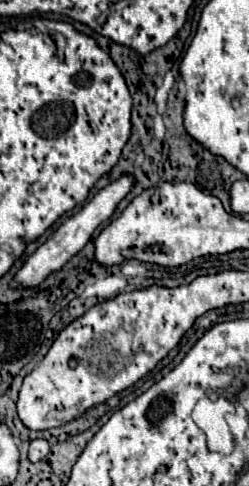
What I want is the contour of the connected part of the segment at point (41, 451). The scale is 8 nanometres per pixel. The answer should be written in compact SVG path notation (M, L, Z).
M33 440L29 446L29 460L31 462L39 462L49 454L49 442L47 440Z

